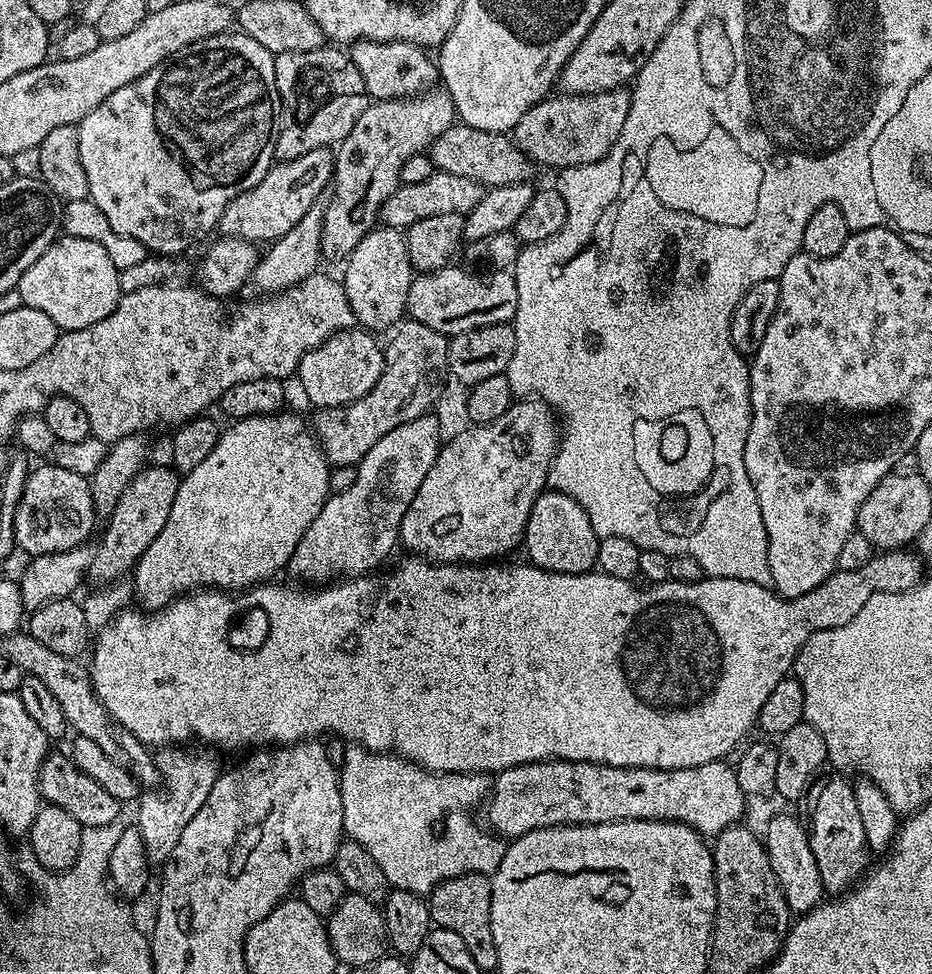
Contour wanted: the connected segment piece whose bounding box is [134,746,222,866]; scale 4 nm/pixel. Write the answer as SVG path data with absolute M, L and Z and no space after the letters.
M164 746L155 753L162 787L159 790L145 791L135 805L137 808L134 824L140 829L146 854L153 865L163 865L170 858L170 854L174 854L174 846L178 846L178 838L182 838L186 822L190 822L190 818L194 818L194 814L202 810L222 771L222 765L208 753L211 751L204 750L199 756L196 752L183 752L184 750L180 746Z

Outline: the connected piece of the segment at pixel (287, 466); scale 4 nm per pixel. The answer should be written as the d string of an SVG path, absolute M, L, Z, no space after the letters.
M281 410L271 416L255 416L229 423L229 428L225 427L221 431L218 446L214 446L214 450L210 450L210 454L206 454L206 462L194 466L194 470L183 473L178 486L178 494L174 494L174 506L170 506L170 518L166 518L166 526L162 526L158 538L154 538L154 542L150 542L150 546L146 546L142 558L137 562L134 569L134 577L136 576L136 580L134 579L134 596L138 604L140 600L139 607L141 609L159 610L165 608L173 600L197 590L233 590L232 588L247 590L255 588L279 577L276 575L287 569L298 542L302 542L302 534L306 534L310 522L314 522L314 518L318 518L322 506L328 501L330 476L332 474L332 468L324 456L324 451L320 448L315 435L310 431L309 421L303 420L302 417L295 416L294 413L288 411Z

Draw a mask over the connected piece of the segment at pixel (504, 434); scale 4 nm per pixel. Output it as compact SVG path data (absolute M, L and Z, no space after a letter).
M535 398L517 399L510 410L506 410L502 418L494 418L494 422L468 426L465 432L458 433L441 447L434 466L430 466L430 474L426 474L422 486L418 486L418 494L414 494L414 502L410 502L406 518L402 518L400 544L412 551L409 553L433 564L492 562L519 549L524 542L530 510L534 510L534 502L548 484L548 471L559 449L560 438L553 409Z

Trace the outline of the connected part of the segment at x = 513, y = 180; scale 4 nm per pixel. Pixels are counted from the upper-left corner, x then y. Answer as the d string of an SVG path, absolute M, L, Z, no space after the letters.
M455 123L443 132L430 149L432 163L439 171L462 174L462 178L474 178L488 188L526 184L533 178L533 161L528 158L512 138L499 132L478 130L469 124Z

